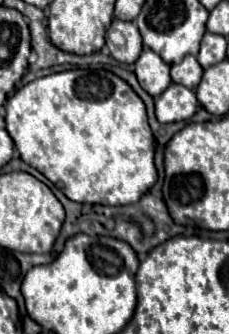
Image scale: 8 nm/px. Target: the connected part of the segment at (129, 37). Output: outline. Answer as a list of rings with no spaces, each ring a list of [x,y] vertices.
[[[114,19],[106,33],[110,55],[120,63],[134,63],[142,51],[142,37],[134,23]]]

